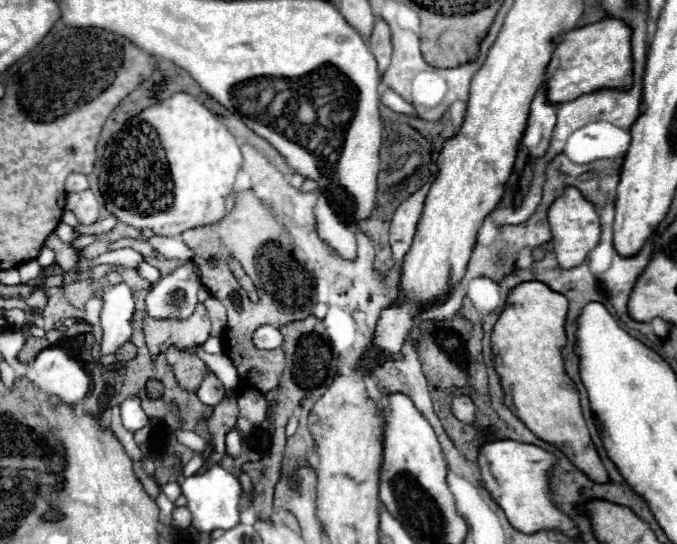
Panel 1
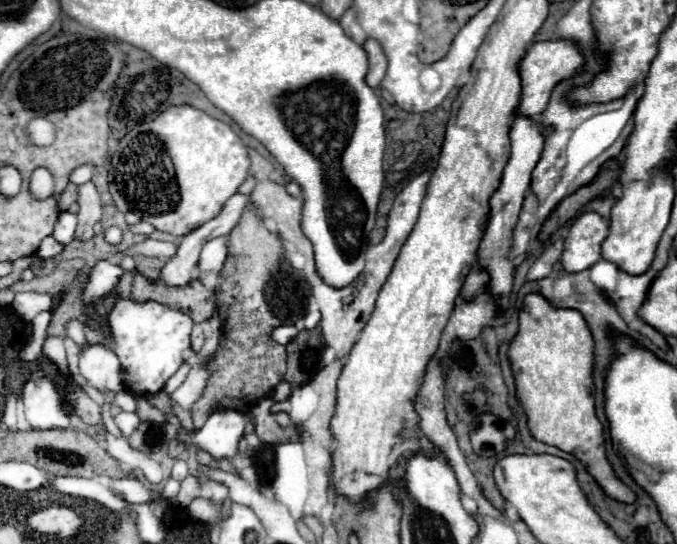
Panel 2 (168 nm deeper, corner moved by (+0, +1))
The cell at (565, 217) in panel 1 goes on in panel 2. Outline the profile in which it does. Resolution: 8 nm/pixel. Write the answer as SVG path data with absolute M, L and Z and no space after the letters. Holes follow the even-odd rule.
M582 213L570 227L564 241L564 253L560 257L568 273L590 269L602 259L600 245L608 235L608 221L598 213Z

